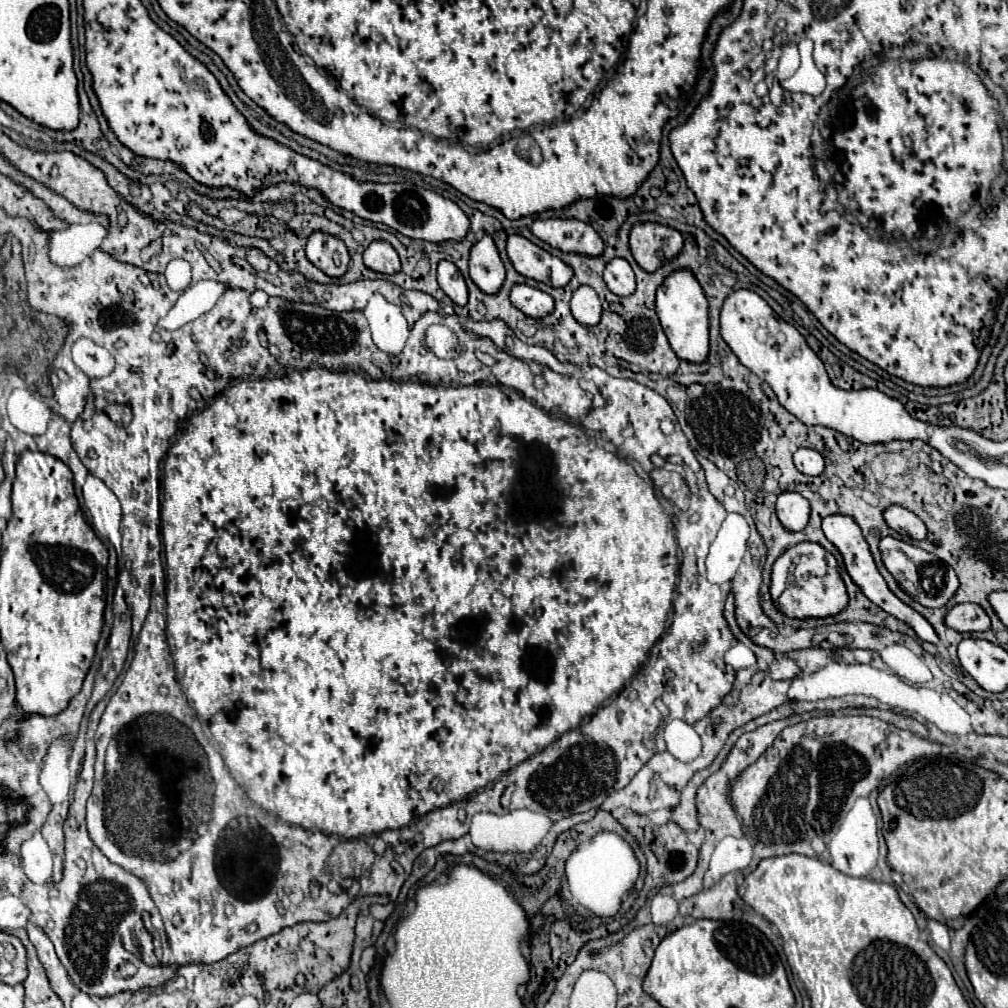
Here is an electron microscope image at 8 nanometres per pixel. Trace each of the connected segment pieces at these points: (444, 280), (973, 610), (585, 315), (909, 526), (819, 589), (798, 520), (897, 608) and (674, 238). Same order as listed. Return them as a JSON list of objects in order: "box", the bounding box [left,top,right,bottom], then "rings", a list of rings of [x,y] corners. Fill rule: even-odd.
[{"box":[438,260,468,306],"rings":[[[448,260],[438,262],[438,284],[454,304],[464,306],[468,302],[468,288],[464,276],[454,262]]]},{"box":[946,604,990,632],"rings":[[[956,604],[946,614],[946,624],[958,632],[984,632],[990,628],[990,618],[978,604]]]},{"box":[572,286,602,326],"rings":[[[580,286],[572,294],[572,314],[584,326],[594,326],[600,322],[602,306],[596,290],[592,286]]]},{"box":[884,506,928,540],"rings":[[[890,506],[884,514],[888,526],[900,534],[908,534],[914,540],[924,540],[928,530],[924,526],[924,522],[910,510],[902,508],[902,506]]]},{"box":[770,542,848,618],"rings":[[[800,542],[774,562],[770,594],[778,610],[790,618],[826,618],[842,612],[848,604],[846,584],[836,558],[816,542]]]},{"box":[776,492,810,532],"rings":[[[782,492],[776,502],[776,514],[786,530],[800,532],[810,520],[810,504],[798,492]]]},{"box":[822,514,938,644],"rings":[[[830,514],[830,516],[826,516],[826,518],[822,520],[822,530],[824,530],[826,538],[828,538],[828,540],[830,540],[838,550],[840,550],[848,574],[850,574],[852,580],[860,586],[860,590],[866,594],[868,600],[872,600],[872,602],[874,602],[876,606],[880,606],[884,612],[888,612],[888,614],[896,616],[898,620],[906,622],[906,624],[908,624],[908,626],[918,634],[920,640],[924,640],[924,642],[932,642],[932,644],[938,644],[938,634],[934,632],[934,628],[930,626],[930,622],[928,622],[922,614],[918,614],[914,608],[910,608],[908,604],[904,604],[900,598],[896,598],[894,592],[888,588],[886,580],[884,580],[882,574],[878,572],[878,566],[876,566],[876,562],[874,562],[874,558],[872,558],[870,546],[868,546],[866,538],[864,538],[864,534],[862,534],[862,530],[860,530],[860,526],[856,524],[854,518],[844,516],[844,514]]]},{"box":[630,222,682,270],"rings":[[[640,222],[630,230],[630,252],[646,270],[658,270],[666,260],[682,250],[682,234],[666,224]]]}]

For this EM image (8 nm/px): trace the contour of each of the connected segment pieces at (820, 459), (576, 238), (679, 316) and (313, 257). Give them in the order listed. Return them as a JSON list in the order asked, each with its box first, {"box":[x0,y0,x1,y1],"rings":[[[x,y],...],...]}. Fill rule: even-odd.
[{"box":[794,448,824,476],"rings":[[[798,448],[794,452],[794,464],[802,474],[820,476],[824,472],[824,456],[812,448]]]},{"box":[530,218,604,256],"rings":[[[536,218],[530,226],[532,234],[562,252],[578,252],[586,256],[600,256],[604,242],[598,232],[576,218]]]},{"box":[656,268,708,362],"rings":[[[682,268],[674,270],[674,274],[666,276],[662,286],[656,290],[656,314],[660,318],[660,324],[664,328],[664,334],[670,340],[672,350],[676,352],[678,358],[688,360],[688,362],[704,362],[708,356],[708,302],[704,296],[704,290],[696,276]]]},{"box":[306,230,350,278],"rings":[[[316,230],[308,236],[306,256],[314,266],[324,270],[330,278],[340,278],[346,272],[348,262],[350,262],[346,244],[340,238],[326,234],[326,232],[320,232],[320,230]],[[334,252],[340,254],[340,264],[334,264],[334,260],[332,260]]]}]

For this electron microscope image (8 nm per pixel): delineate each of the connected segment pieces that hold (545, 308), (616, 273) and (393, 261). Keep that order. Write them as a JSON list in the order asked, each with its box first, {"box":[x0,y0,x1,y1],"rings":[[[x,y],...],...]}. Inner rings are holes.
[{"box":[510,284,554,318],"rings":[[[514,284],[510,300],[518,310],[522,310],[530,318],[544,318],[554,310],[554,300],[550,298],[550,294],[528,284]]]},{"box":[604,258,636,296],"rings":[[[612,258],[604,268],[604,282],[616,296],[630,296],[636,290],[632,266],[624,258]]]},{"box":[364,240,400,274],"rings":[[[374,240],[364,250],[364,264],[376,272],[394,274],[400,270],[400,258],[394,246],[386,240]]]}]

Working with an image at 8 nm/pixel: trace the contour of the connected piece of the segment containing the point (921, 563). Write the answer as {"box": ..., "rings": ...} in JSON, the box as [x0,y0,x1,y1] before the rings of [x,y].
{"box":[880,536,960,608],"rings":[[[886,536],[886,538],[880,540],[880,552],[882,552],[882,560],[884,560],[886,568],[896,578],[900,588],[910,598],[920,602],[922,606],[940,608],[958,592],[960,580],[958,580],[954,568],[950,564],[942,562],[938,556],[934,556],[934,554],[930,554],[930,552],[918,548],[918,546],[906,544],[906,542],[898,540],[898,538],[892,538],[892,536]]]}

